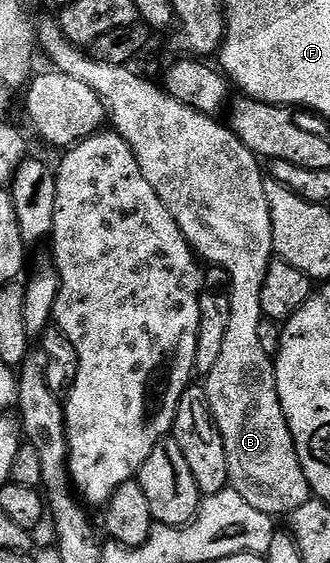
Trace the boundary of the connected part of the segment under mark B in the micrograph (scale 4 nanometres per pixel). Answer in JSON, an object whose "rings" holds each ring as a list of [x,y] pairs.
{"rings":[[[59,18],[39,20],[36,41],[42,55],[44,51],[55,70],[66,77],[74,77],[74,81],[83,81],[94,89],[94,93],[98,93],[111,126],[116,134],[124,138],[126,145],[130,145],[142,177],[150,181],[150,189],[158,193],[162,205],[170,209],[193,252],[205,264],[220,267],[228,274],[230,325],[226,329],[226,341],[222,341],[222,354],[218,356],[214,369],[210,369],[203,388],[210,397],[210,409],[226,445],[231,490],[246,497],[246,502],[262,513],[273,517],[291,516],[298,505],[306,505],[312,495],[312,486],[306,481],[306,473],[298,461],[294,437],[280,404],[273,356],[267,355],[258,341],[258,325],[264,318],[262,281],[266,281],[268,266],[274,261],[270,205],[263,188],[266,175],[260,172],[261,160],[253,151],[246,149],[231,127],[219,118],[198,113],[190,109],[190,105],[182,105],[182,101],[168,94],[163,86],[156,84],[155,87],[150,80],[135,75],[131,66],[110,65],[71,43],[62,33]]]}

